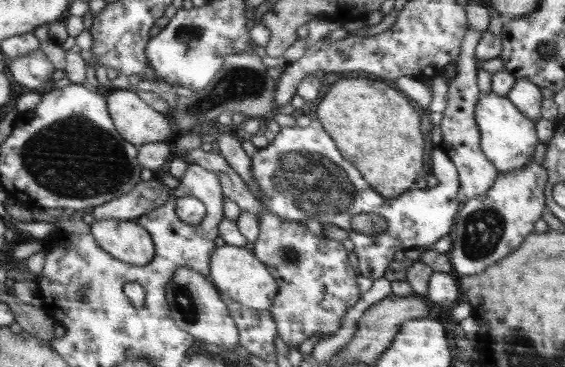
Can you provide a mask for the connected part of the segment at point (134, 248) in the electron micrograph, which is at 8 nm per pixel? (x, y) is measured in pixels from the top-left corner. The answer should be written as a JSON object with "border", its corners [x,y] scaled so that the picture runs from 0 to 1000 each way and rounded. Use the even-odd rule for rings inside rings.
{"border":[[[154,591],[159,638],[189,689],[234,722],[258,722],[274,700],[271,654],[241,599]]]}

